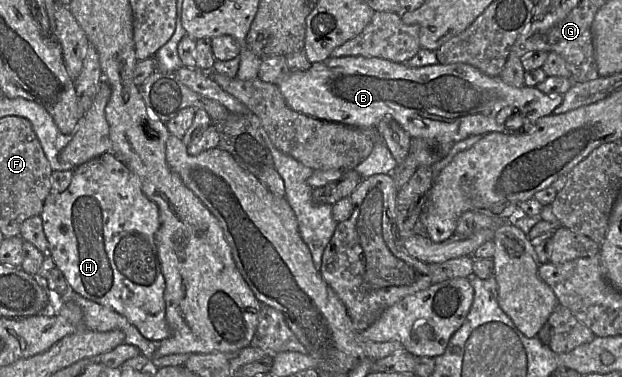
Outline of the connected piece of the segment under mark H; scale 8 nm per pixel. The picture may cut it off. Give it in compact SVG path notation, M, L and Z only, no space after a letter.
M105 153L76 167L69 187L61 193L52 191L40 216L49 242L48 254L74 292L117 311L148 340L159 343L170 336L165 319L165 279L155 242L159 211L143 193L138 178L114 153Z

